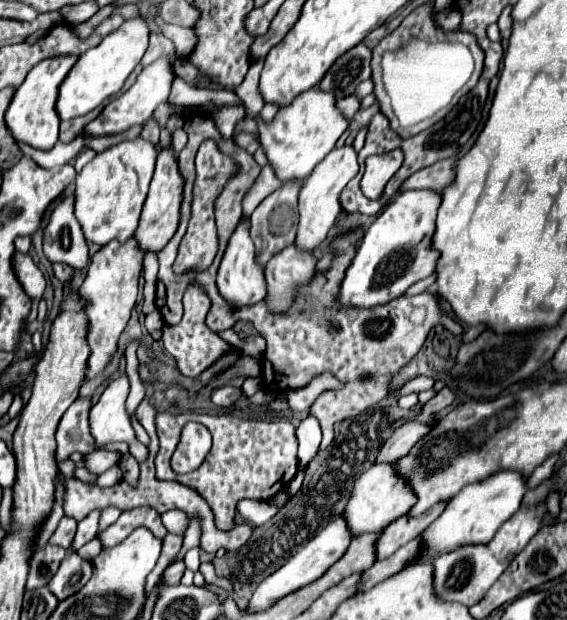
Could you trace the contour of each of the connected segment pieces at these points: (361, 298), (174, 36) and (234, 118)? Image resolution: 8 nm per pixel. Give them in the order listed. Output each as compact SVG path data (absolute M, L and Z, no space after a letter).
M433 189L401 191L387 209L379 213L367 229L353 263L349 265L339 299L351 307L375 307L401 297L413 283L435 271L439 253L431 249L435 217L441 205L441 193Z
M157 17L155 21L161 27L163 35L169 37L175 43L177 57L189 57L193 53L193 49L197 45L197 35L195 35L193 29L185 29L185 27L179 27L179 25L169 25L161 17Z
M223 105L223 109L219 109L219 113L215 113L215 121L219 125L219 131L223 133L223 137L233 137L233 129L237 125L237 121L243 119L243 109L241 107L229 107Z

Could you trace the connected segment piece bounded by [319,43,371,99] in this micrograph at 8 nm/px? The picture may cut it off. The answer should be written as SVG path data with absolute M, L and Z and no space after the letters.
M365 43L355 45L347 53L343 53L335 65L325 73L319 83L319 89L333 93L337 99L347 97L355 91L355 87L371 77L371 49Z

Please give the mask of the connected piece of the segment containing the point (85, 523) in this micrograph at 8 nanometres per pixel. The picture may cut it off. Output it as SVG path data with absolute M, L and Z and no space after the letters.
M101 511L89 513L83 521L79 521L77 533L75 533L75 539L73 539L73 545L71 545L71 547L73 547L71 553L77 551L77 549L81 549L87 541L91 541L91 539L95 537L95 533L97 533L97 523L99 523L99 515L101 515Z

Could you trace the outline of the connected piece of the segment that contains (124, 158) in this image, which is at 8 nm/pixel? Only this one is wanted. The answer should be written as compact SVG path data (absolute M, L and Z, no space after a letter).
M141 137L133 141L123 141L97 153L83 171L77 175L75 189L75 215L83 227L85 239L95 245L105 245L111 239L127 241L133 237L141 209L149 191L157 159L157 147Z

